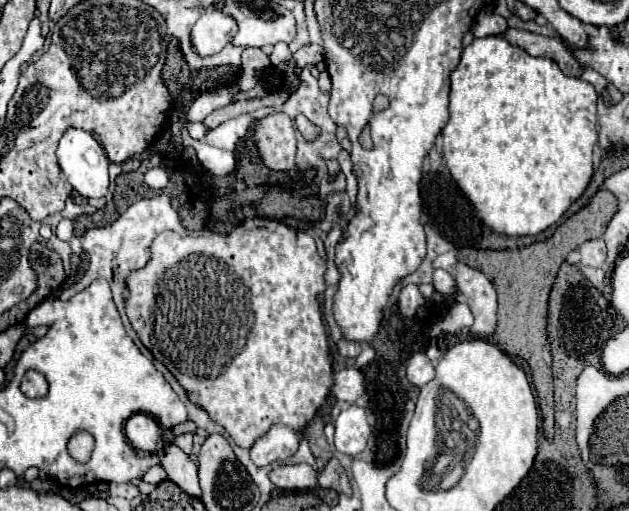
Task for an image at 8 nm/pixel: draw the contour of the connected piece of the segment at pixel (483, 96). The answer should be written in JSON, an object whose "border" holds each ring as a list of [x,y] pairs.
{"border":[[[496,35],[474,39],[464,49],[450,81],[450,121],[442,129],[442,153],[478,217],[496,233],[510,237],[538,235],[554,225],[584,193],[594,173],[596,89],[578,77],[566,77],[552,59],[530,57]]]}

